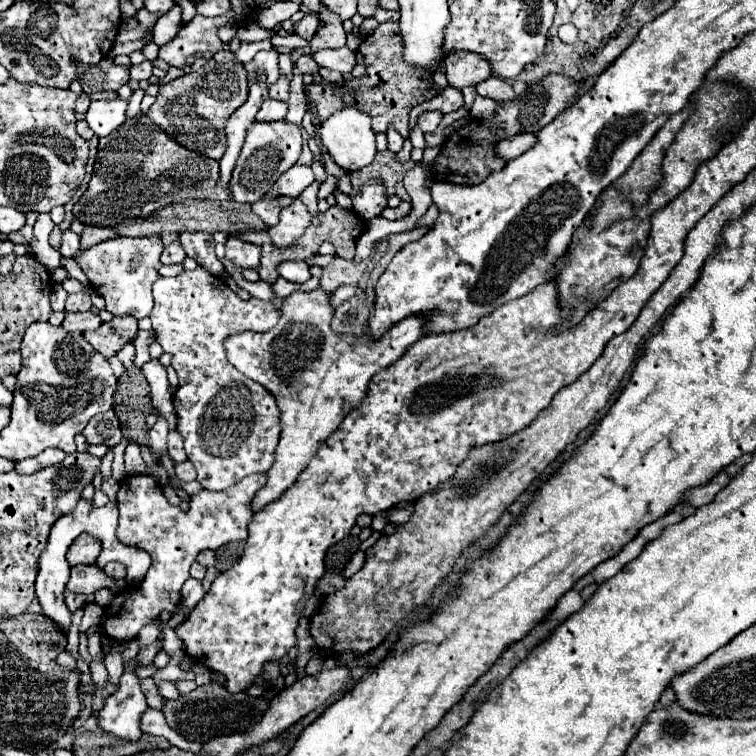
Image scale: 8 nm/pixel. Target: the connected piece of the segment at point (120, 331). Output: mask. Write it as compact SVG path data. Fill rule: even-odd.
M114 316L98 330L84 332L84 338L106 358L116 356L138 332L138 320L134 316Z

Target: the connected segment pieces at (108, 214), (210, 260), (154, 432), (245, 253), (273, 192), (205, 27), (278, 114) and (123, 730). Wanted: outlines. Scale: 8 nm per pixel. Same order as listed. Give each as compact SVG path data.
M142 112L140 118L126 118L120 128L116 128L106 138L100 138L92 180L88 184L88 190L74 204L74 216L76 216L76 220L80 220L86 226L112 226L118 220L148 216L156 208L168 206L176 200L186 200L186 198L204 200L204 198L208 198L218 184L218 176L220 176L220 172L218 172L216 160L176 144L176 140L172 136L168 136L162 128L152 124L148 114Z
M182 232L178 240L180 240L184 252L190 258L194 258L204 270L208 270L214 276L222 274L224 266L214 254L214 238L212 238L212 234L206 234L206 232Z
M158 418L150 430L150 448L156 456L166 452L166 444L164 444L166 436L168 436L168 422L164 418Z
M230 236L226 242L226 258L242 268L254 268L260 264L260 246L240 240L240 236Z
M296 164L296 168L290 168L288 172L284 172L284 176L280 176L280 180L276 180L276 184L268 190L266 196L290 196L290 198L298 198L302 194L304 188L308 188L314 182L314 174L310 166L300 166Z
M226 12L220 18L204 18L196 16L190 24L184 24L178 32L178 36L160 48L160 58L168 62L174 68L184 68L188 58L192 58L196 52L218 52L220 50L220 38L218 38L218 26L234 22L232 12Z
M266 98L256 120L282 120L286 116L288 104L282 100L274 100L274 98Z
M138 658L130 660L124 666L124 674L120 678L120 690L108 696L104 708L98 712L100 728L124 740L138 740L142 736L140 716L148 708L146 698L140 690L140 678L134 672L138 666L140 666Z

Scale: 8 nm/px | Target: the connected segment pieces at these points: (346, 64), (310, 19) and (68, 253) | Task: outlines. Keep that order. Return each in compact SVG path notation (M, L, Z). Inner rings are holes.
M346 46L342 48L324 48L324 50L318 50L312 54L314 62L318 66L324 66L324 68L330 68L330 70L338 70L342 72L344 76L348 76L356 64L356 54L352 50L348 50Z
M306 14L300 22L296 22L296 24L294 24L294 30L296 30L296 34L298 34L298 36L302 36L302 38L310 40L310 38L314 36L314 32L316 32L318 24L320 24L320 18L318 18L316 14Z
M72 230L62 232L62 244L60 244L60 254L64 258L72 258L80 250L80 236L74 234Z

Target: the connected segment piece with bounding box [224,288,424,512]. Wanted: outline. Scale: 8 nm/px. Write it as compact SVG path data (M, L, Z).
M316 288L312 292L302 292L302 290L292 292L288 298L282 300L278 310L280 310L280 320L268 332L236 334L228 338L224 344L230 364L238 368L244 376L266 386L274 394L280 408L282 434L280 434L280 444L276 448L276 462L266 472L268 474L266 486L254 498L254 512L258 512L258 508L264 508L264 504L280 498L280 494L296 482L298 474L308 466L318 446L338 428L338 424L346 418L346 414L362 402L362 398L366 396L370 378L384 366L390 366L392 362L396 362L410 344L422 338L422 324L424 324L424 318L410 316L398 322L394 328L390 328L380 340L372 340L370 336L342 338L334 334L330 328L330 294L324 292L322 288Z

